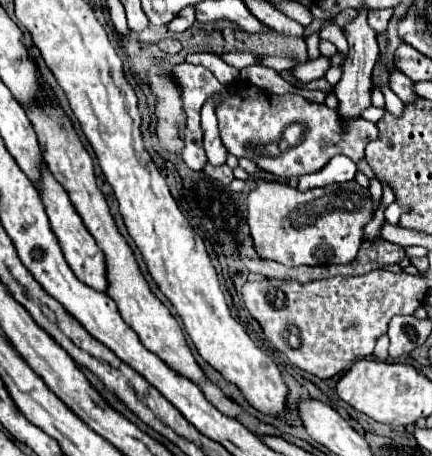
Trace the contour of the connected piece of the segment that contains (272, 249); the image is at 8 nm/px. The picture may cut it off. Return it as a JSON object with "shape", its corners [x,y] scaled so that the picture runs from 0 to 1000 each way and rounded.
{"shape":[[[822,395],[771,404],[752,412],[720,412],[697,421],[669,399],[600,399],[572,434],[572,487],[581,500],[581,522],[590,548],[604,566],[637,570],[664,588],[683,583],[762,583],[762,579],[813,579],[840,535],[840,504],[859,474],[868,469],[868,443],[854,412],[831,408]]]}

